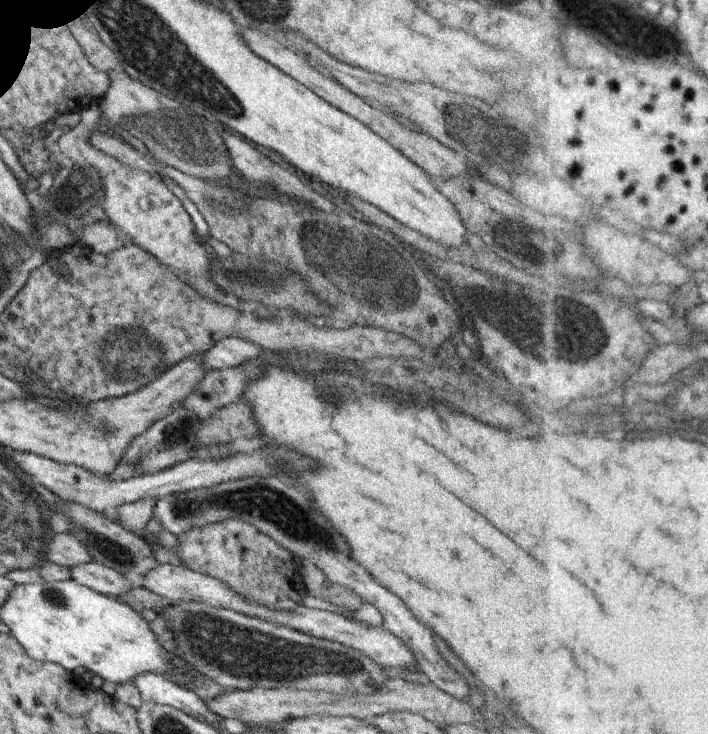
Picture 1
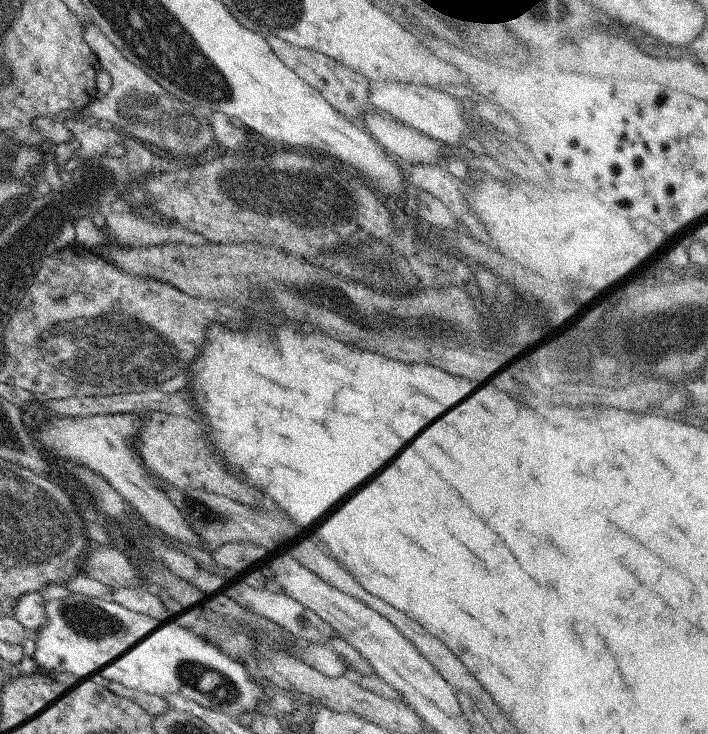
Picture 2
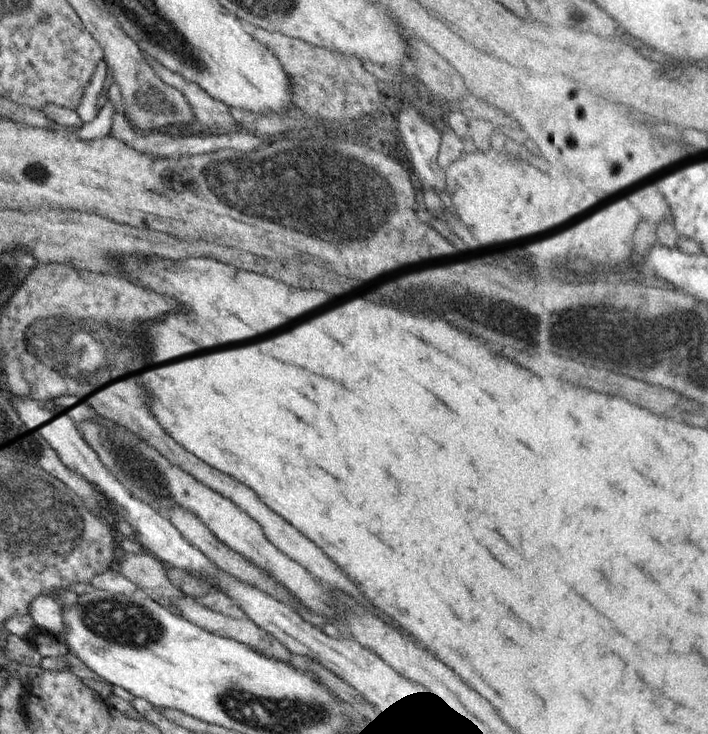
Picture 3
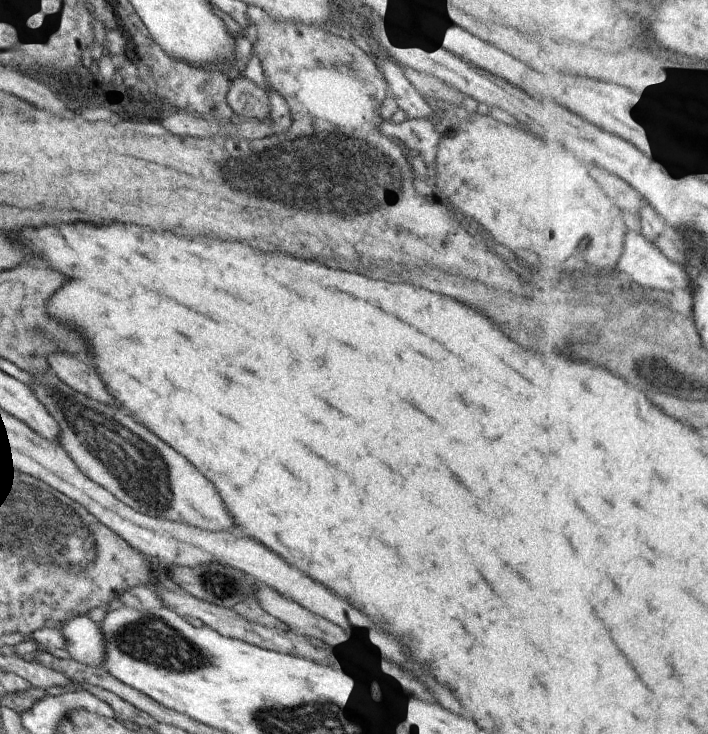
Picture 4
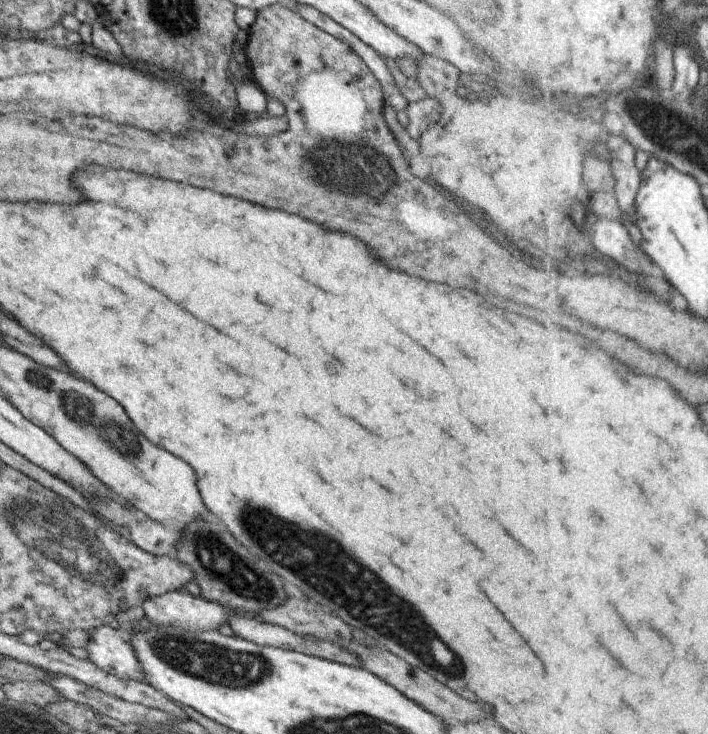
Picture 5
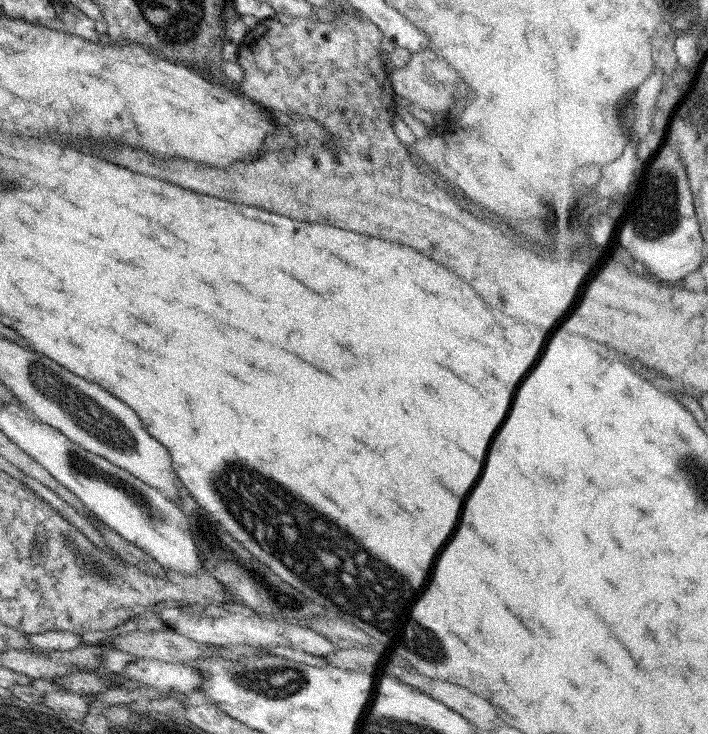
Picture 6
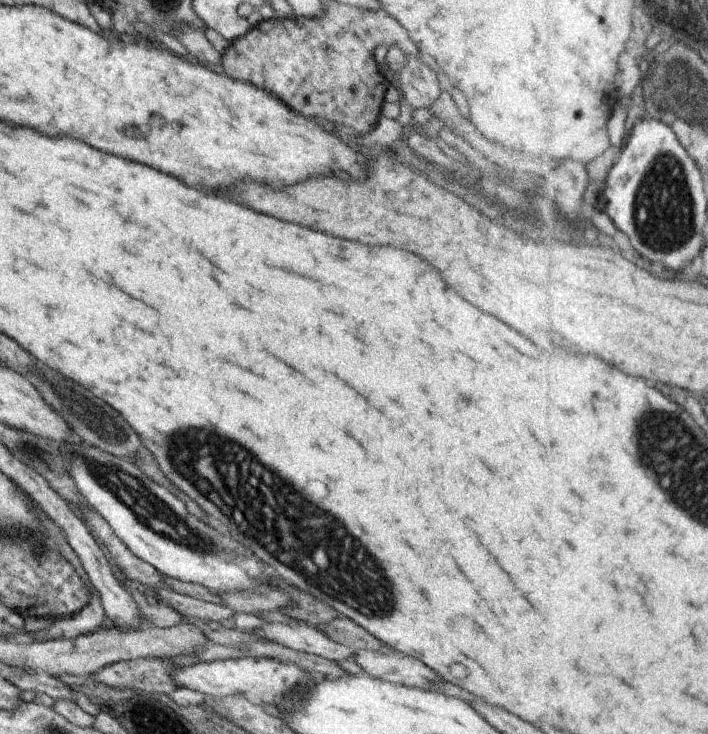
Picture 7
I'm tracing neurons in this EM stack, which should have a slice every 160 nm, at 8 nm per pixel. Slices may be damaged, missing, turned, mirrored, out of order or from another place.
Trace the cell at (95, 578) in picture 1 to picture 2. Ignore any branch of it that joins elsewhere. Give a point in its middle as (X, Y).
(143, 601)

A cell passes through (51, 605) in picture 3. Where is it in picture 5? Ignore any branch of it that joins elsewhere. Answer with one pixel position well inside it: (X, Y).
(108, 649)

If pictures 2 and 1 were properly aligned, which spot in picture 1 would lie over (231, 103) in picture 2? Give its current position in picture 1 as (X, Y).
(228, 99)

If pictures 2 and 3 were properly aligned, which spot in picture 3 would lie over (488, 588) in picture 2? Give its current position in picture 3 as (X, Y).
(491, 591)

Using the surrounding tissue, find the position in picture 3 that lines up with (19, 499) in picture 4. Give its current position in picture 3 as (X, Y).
(15, 490)

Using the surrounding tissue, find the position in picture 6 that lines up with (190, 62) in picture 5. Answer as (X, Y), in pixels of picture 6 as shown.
(194, 64)

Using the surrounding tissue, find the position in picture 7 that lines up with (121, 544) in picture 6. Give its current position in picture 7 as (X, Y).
(115, 541)

